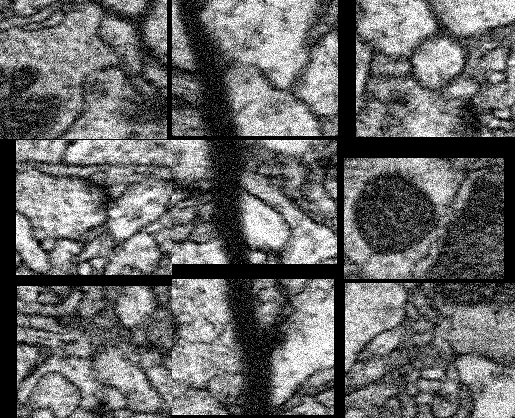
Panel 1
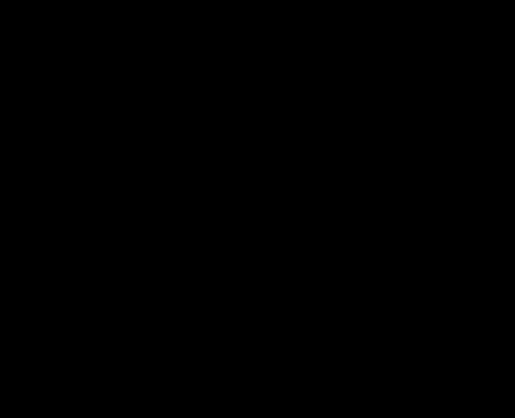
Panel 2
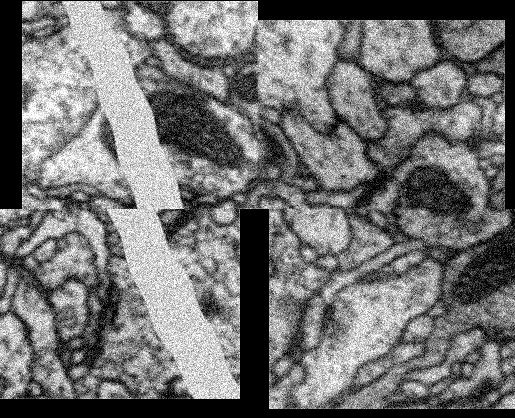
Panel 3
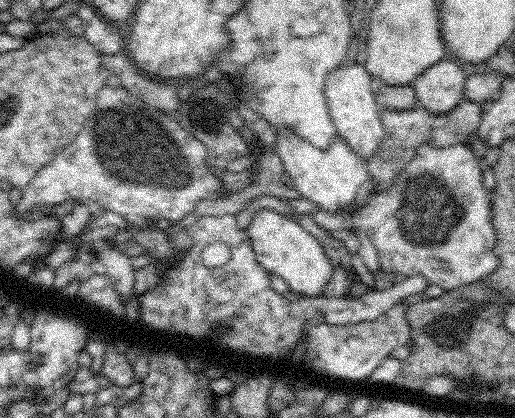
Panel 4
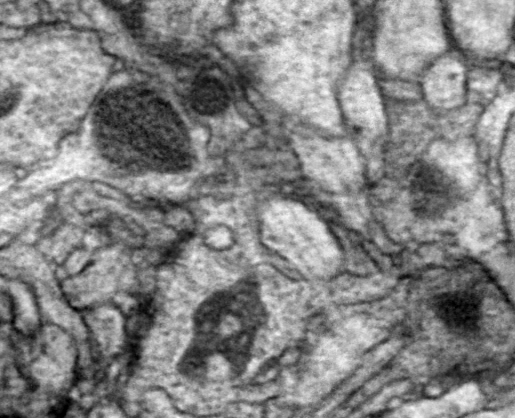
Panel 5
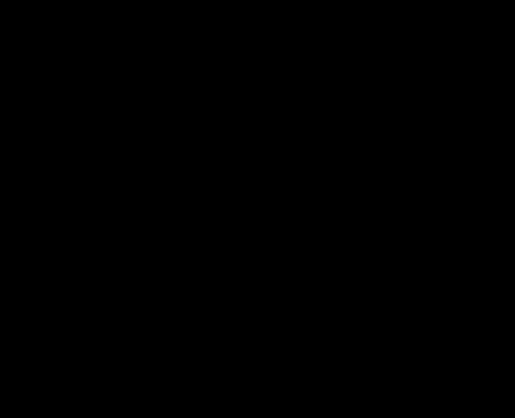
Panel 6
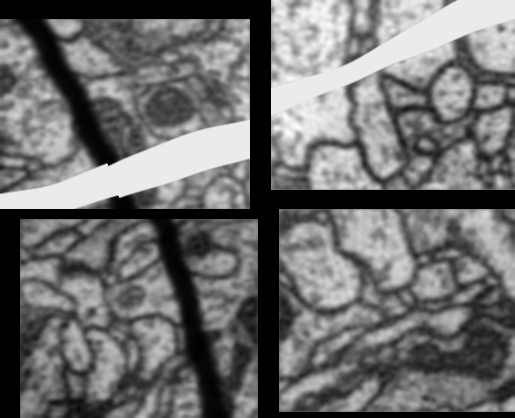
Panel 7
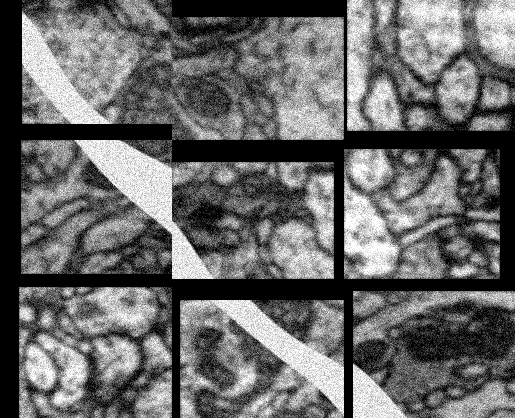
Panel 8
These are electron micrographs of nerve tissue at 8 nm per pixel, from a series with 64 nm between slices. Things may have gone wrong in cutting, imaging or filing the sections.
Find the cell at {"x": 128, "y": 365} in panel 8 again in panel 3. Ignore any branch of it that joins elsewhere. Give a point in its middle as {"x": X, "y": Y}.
{"x": 72, "y": 303}

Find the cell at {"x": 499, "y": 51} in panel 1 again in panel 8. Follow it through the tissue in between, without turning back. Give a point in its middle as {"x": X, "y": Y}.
{"x": 495, "y": 95}

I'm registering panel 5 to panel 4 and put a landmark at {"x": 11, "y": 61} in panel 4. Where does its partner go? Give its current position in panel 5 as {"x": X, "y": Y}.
{"x": 14, "y": 50}

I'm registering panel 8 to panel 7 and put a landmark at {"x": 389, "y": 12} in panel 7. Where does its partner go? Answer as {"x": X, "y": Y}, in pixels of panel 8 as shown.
{"x": 409, "y": 15}

